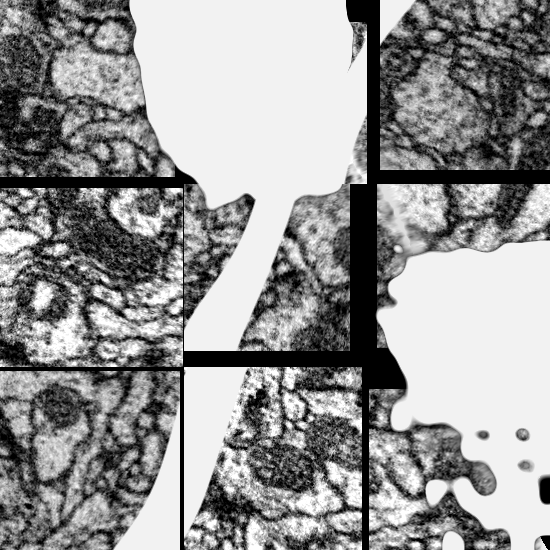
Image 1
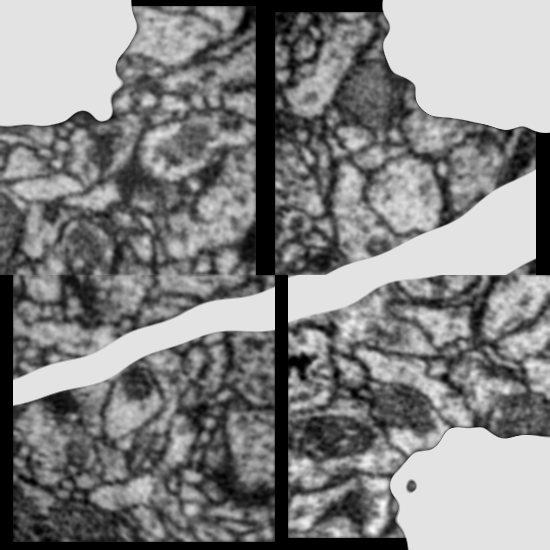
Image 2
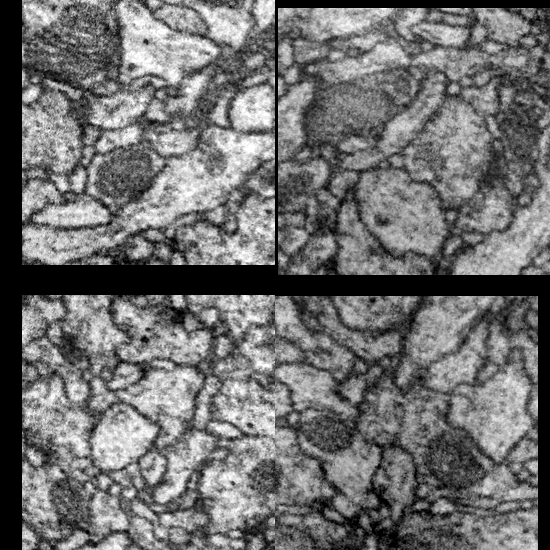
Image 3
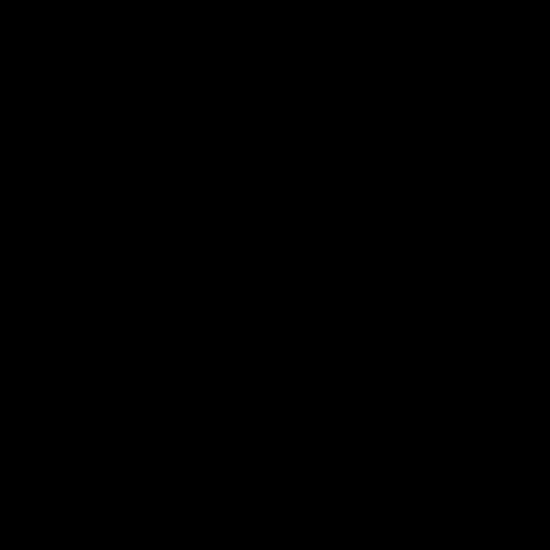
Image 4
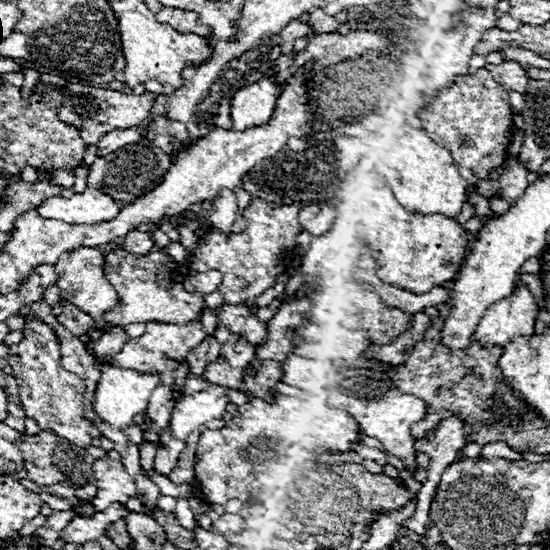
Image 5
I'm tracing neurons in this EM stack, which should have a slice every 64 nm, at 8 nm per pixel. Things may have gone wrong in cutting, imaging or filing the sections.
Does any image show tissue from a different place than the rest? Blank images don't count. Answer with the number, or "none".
none

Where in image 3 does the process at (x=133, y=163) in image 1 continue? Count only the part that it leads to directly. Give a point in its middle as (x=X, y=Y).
(x=170, y=140)

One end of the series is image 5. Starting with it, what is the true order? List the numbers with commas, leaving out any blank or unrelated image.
5, 3, 2, 1

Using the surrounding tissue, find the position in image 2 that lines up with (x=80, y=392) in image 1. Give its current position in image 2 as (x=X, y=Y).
(x=156, y=372)

